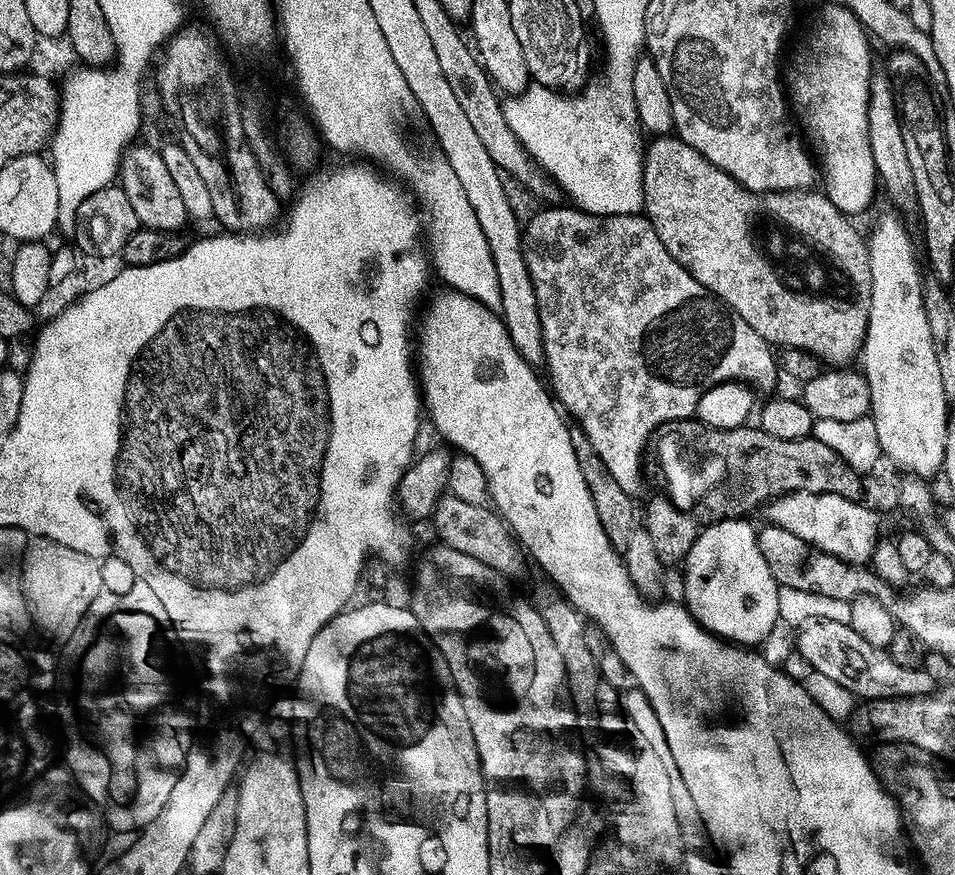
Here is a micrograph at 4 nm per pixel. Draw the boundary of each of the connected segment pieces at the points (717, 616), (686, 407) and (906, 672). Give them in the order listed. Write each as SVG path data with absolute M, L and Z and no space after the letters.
M747 519L720 520L717 524L707 525L699 533L693 548L688 552L684 568L684 597L692 617L703 626L707 632L712 632L725 642L737 646L760 646L764 639L775 630L780 620L778 614L778 594L781 587L776 583L774 574L770 574L770 566L766 566L766 558L762 558L760 537L757 529L748 525Z
M575 206L560 207L541 207L541 212L534 213L529 218L528 224L526 220L520 237L522 254L526 262L526 270L530 274L530 282L534 286L534 298L542 326L543 367L548 368L548 374L552 378L550 388L555 399L562 405L563 411L584 429L586 438L590 438L590 446L594 446L594 450L598 450L598 458L602 458L602 462L606 462L606 470L610 470L610 474L614 474L618 486L622 486L622 490L626 490L628 496L639 498L644 492L644 476L640 473L640 459L646 456L646 449L657 430L671 423L672 420L687 420L695 417L700 407L702 394L706 394L719 384L745 380L757 393L770 391L776 384L776 376L778 377L778 360L768 341L762 339L737 312L733 312L727 304L717 300L711 292L707 292L672 257L670 250L666 250L666 246L662 246L662 242L658 238L658 230L654 230L647 215L594 216L591 212L581 212Z
M813 620L799 629L796 636L795 651L814 670L826 674L826 678L838 682L838 686L846 686L852 695L861 701L885 700L886 698L906 698L912 696L929 696L937 691L937 680L922 668L907 668L898 666L886 648L870 646L862 634L853 630L851 624L830 622L829 620Z

